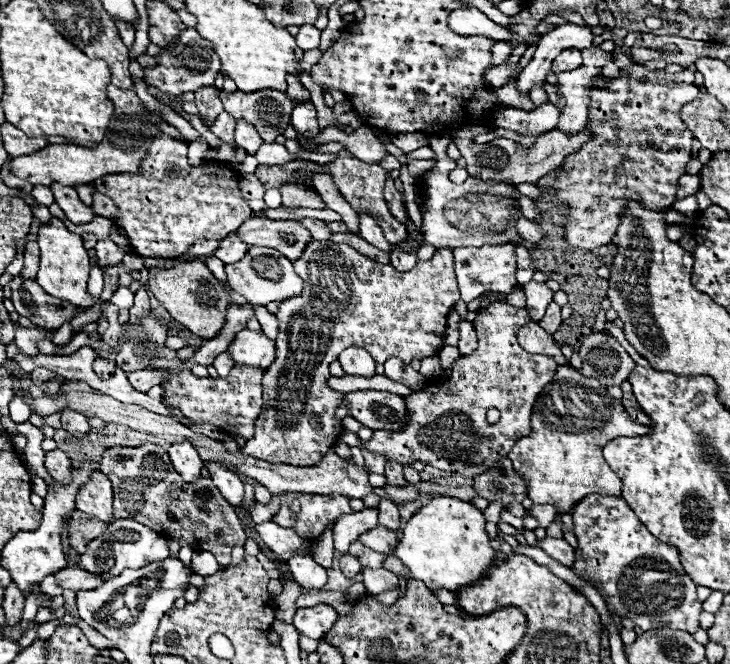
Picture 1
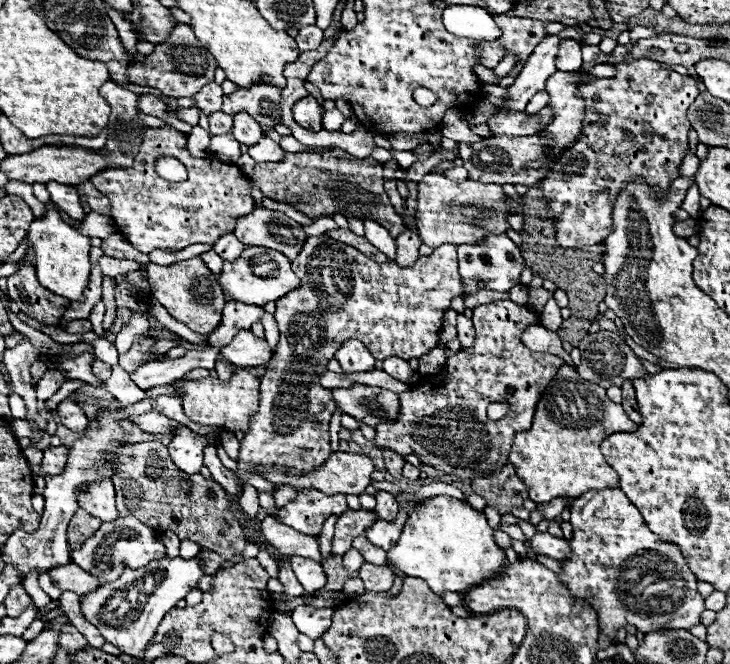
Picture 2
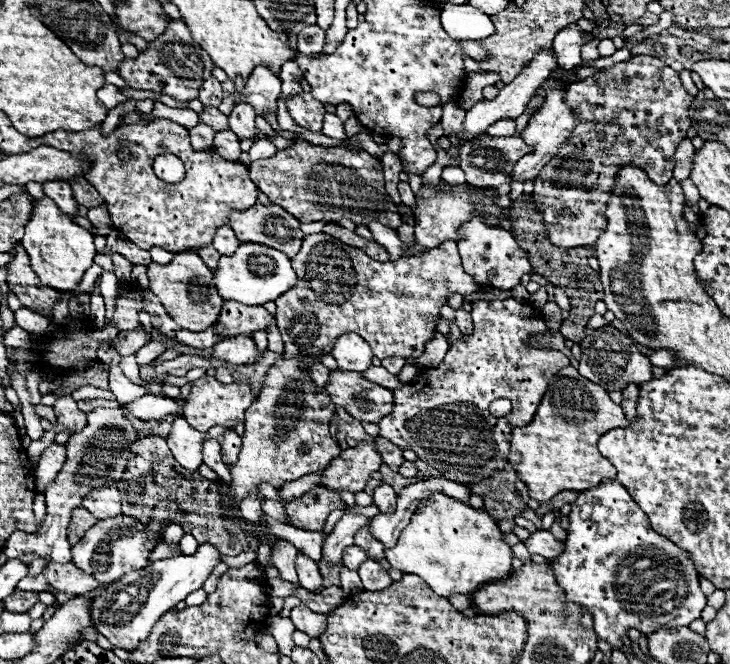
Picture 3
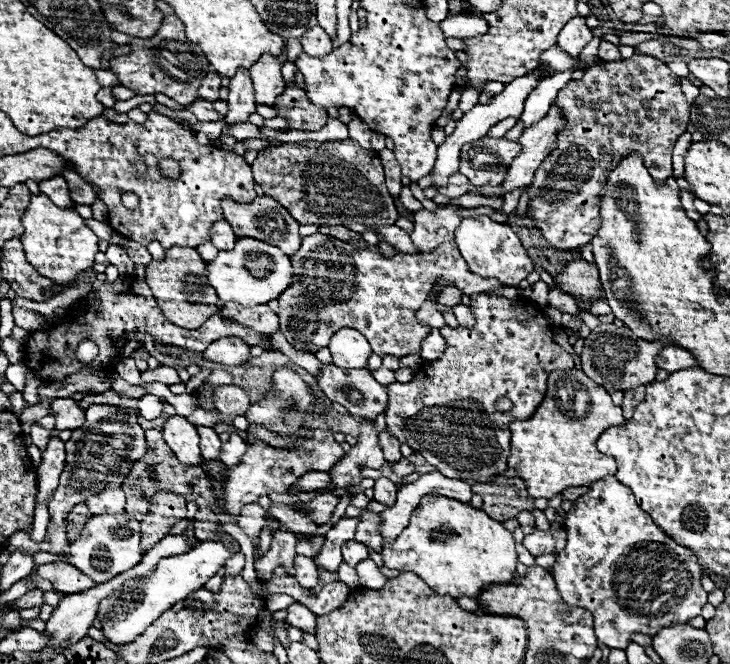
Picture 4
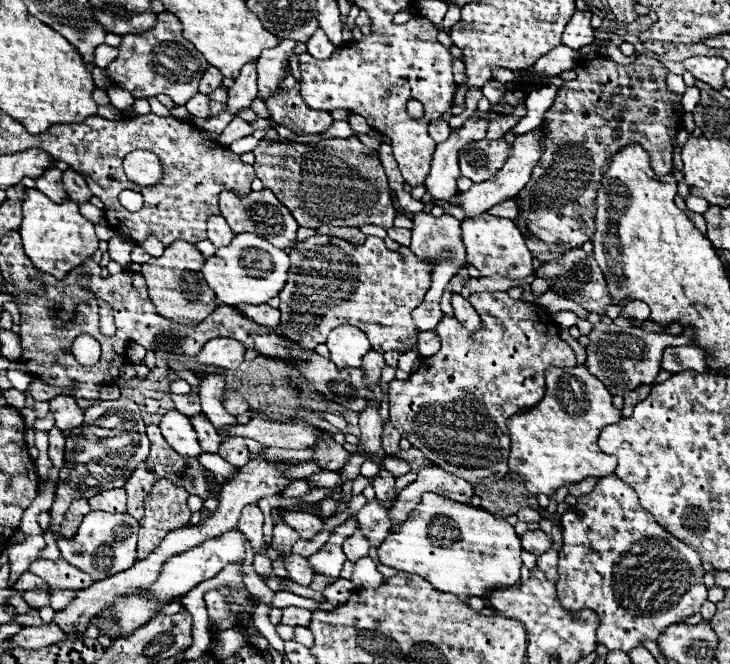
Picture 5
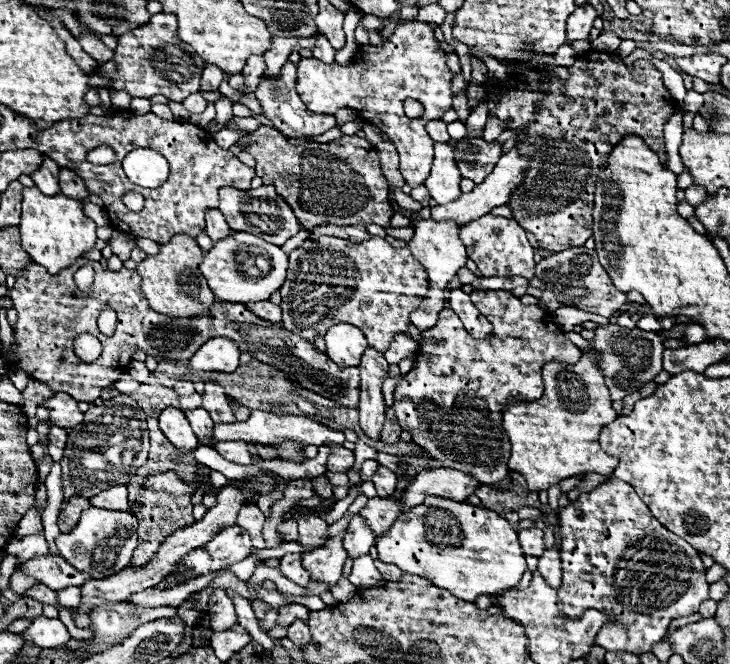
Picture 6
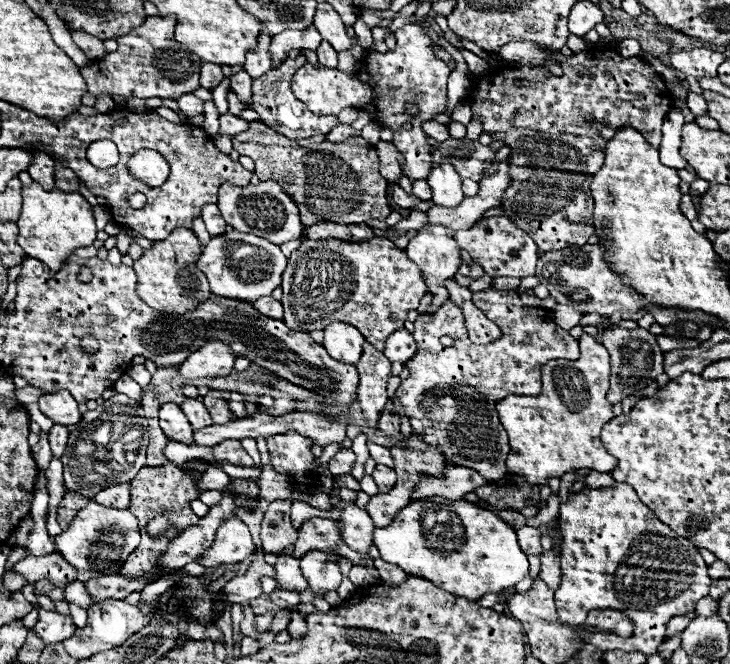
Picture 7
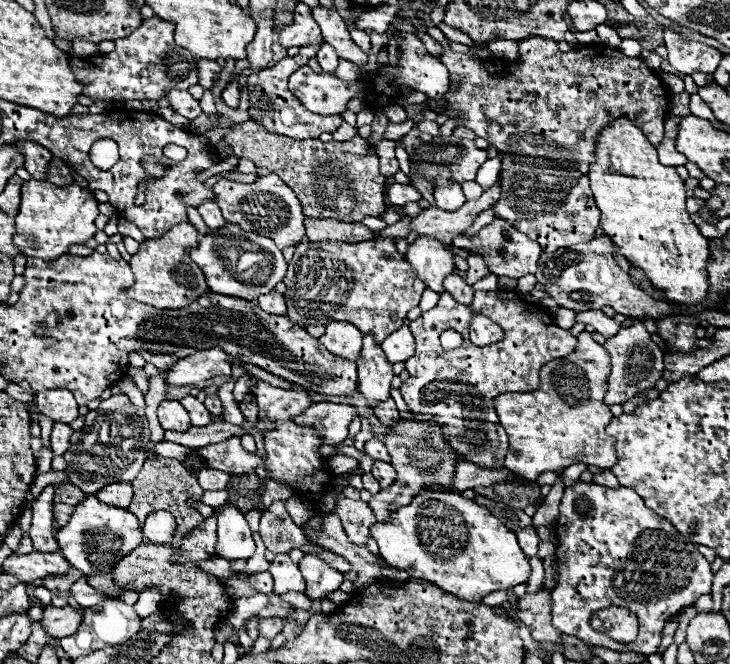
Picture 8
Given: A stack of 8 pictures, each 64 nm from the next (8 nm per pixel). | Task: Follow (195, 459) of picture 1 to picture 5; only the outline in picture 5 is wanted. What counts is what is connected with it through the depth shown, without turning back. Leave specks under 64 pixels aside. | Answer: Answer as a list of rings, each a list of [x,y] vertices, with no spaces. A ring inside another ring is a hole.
[[[170,410],[162,416],[162,422],[160,422],[160,430],[162,430],[162,436],[168,440],[168,444],[184,458],[198,458],[200,456],[200,446],[198,446],[198,436],[190,424],[190,420],[176,412],[176,410]]]

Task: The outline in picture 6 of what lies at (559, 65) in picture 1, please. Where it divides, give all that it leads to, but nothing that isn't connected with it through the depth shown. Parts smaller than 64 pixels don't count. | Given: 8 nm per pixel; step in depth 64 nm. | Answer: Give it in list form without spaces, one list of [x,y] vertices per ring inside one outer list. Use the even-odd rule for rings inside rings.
[[[578,6],[572,16],[568,18],[568,26],[566,26],[566,42],[572,44],[576,40],[590,40],[590,30],[592,30],[592,22],[596,18],[596,10],[592,6]]]

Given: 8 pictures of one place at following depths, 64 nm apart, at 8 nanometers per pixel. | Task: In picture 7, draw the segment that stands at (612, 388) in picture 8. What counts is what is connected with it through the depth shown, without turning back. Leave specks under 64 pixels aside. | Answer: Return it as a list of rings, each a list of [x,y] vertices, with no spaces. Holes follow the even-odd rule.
[[[612,326],[608,330],[602,330],[600,344],[610,354],[610,392],[606,398],[612,404],[622,402],[640,388],[646,388],[650,382],[656,380],[658,374],[662,374],[662,350],[658,346],[658,340],[654,334],[650,334],[640,326],[636,326],[634,330],[622,326]]]

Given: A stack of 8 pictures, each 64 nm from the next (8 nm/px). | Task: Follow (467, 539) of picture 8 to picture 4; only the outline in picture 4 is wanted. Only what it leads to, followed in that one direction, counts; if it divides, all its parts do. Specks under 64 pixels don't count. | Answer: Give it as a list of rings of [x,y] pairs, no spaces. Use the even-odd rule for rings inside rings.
[[[424,496],[412,512],[408,528],[392,542],[384,544],[384,566],[418,574],[440,596],[478,596],[488,584],[508,584],[514,580],[518,554],[512,532],[492,520],[484,510],[446,498]]]

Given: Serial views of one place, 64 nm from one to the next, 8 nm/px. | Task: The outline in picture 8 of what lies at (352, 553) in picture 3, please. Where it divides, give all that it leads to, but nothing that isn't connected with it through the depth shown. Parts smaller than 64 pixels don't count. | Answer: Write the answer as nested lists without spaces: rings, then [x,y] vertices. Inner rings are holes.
[[[340,498],[336,502],[336,514],[342,520],[348,540],[352,544],[366,546],[368,538],[370,538],[370,526],[376,524],[376,518],[374,518],[372,510],[368,510],[368,504],[360,502],[360,500]]]

